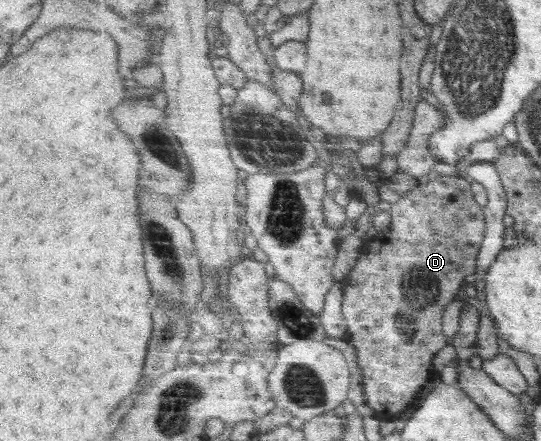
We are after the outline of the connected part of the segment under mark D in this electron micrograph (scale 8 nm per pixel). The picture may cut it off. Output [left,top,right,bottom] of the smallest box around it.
[343,175,488,423]

